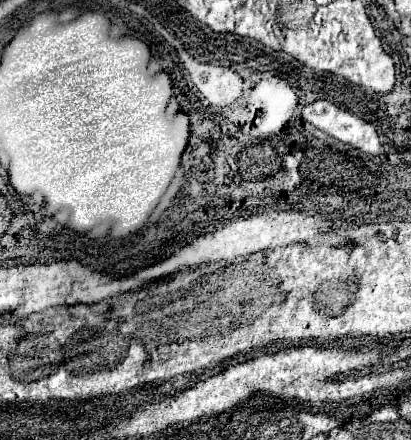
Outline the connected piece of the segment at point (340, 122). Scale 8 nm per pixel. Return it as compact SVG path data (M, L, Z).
M316 100L304 106L302 118L312 126L328 132L336 140L358 148L360 152L366 154L380 152L380 140L376 128L362 116L354 116L352 112L346 112L344 108L328 100Z

